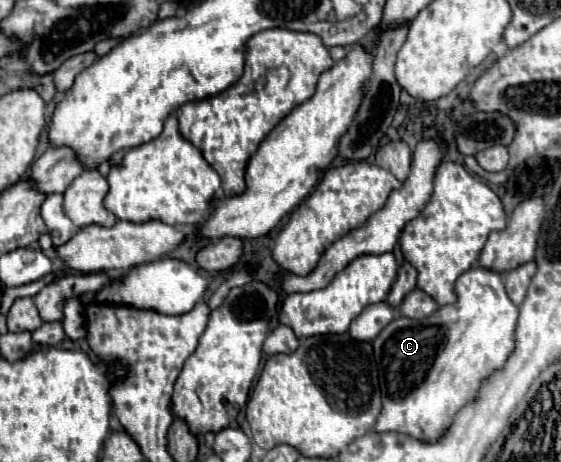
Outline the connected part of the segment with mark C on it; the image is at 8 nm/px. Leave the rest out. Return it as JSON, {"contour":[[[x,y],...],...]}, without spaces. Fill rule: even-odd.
{"contour":[[[481,266],[469,268],[467,272],[463,272],[463,276],[459,276],[455,292],[459,296],[457,302],[441,306],[437,312],[433,312],[435,316],[427,316],[423,320],[395,318],[373,340],[383,394],[383,410],[377,418],[375,430],[395,430],[425,442],[441,438],[461,406],[477,396],[481,382],[495,370],[499,370],[515,348],[513,332],[519,308],[507,296],[503,276],[499,272]]]}

